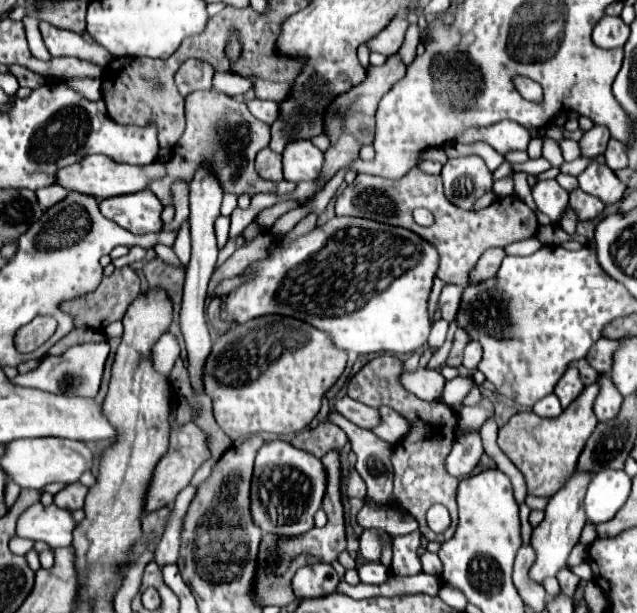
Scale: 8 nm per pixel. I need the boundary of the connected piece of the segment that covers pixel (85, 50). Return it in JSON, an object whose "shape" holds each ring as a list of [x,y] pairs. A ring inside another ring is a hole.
{"shape":[[[41,22],[39,28],[43,34],[43,42],[47,50],[51,52],[51,56],[75,56],[81,60],[95,62],[99,66],[107,66],[113,60],[113,56],[105,48],[101,48],[95,42],[85,40],[83,36],[75,32],[61,30],[49,22]]]}

